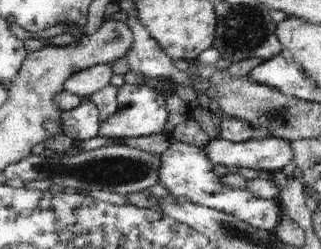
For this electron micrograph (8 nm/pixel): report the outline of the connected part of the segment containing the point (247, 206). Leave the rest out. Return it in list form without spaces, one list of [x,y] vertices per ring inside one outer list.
[[[171,139],[170,146],[161,153],[159,163],[159,183],[172,193],[173,198],[187,197],[190,203],[210,207],[229,213],[256,229],[275,232],[281,217],[281,203],[278,199],[258,199],[246,188],[234,189],[222,184],[219,176],[214,173],[213,165],[206,159],[203,150],[195,145]]]

